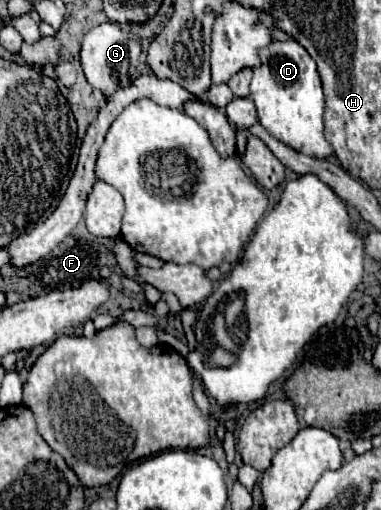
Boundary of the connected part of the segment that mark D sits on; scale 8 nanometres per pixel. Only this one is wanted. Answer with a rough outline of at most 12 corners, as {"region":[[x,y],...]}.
{"region":[[296,43],[260,51],[250,97],[274,139],[334,155],[314,59]]}

